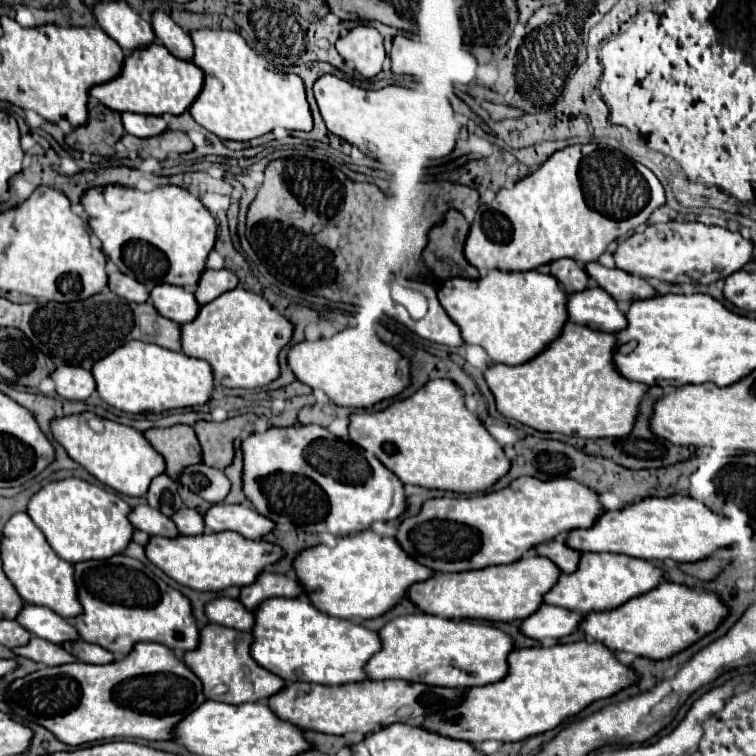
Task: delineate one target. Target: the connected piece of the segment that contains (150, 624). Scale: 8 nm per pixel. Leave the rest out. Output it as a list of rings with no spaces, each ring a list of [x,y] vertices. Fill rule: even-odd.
[[[117,555],[107,557],[105,561],[81,561],[73,567],[77,595],[83,607],[83,613],[73,619],[73,625],[83,641],[109,649],[117,659],[125,657],[137,641],[155,641],[175,649],[175,653],[197,647],[199,629],[191,615],[189,599],[161,581],[141,561],[127,555]]]

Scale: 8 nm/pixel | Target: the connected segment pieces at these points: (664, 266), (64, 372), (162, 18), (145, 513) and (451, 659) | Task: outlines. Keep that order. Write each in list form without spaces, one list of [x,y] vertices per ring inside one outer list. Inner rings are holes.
[[[699,221],[693,223],[655,223],[647,225],[643,233],[633,233],[613,253],[615,267],[637,277],[659,279],[667,283],[713,283],[739,271],[753,257],[753,243],[743,239],[741,233],[729,231],[717,225],[705,225]]]
[[[61,365],[51,375],[59,397],[69,401],[85,401],[95,391],[95,381],[89,371],[75,365]]]
[[[157,9],[151,15],[151,25],[155,31],[155,37],[161,45],[169,49],[171,55],[177,59],[191,59],[193,57],[193,43],[187,31],[183,31],[165,11]]]
[[[137,505],[129,513],[129,521],[135,529],[141,529],[149,535],[163,535],[163,537],[177,537],[175,523],[165,517],[163,513],[157,513],[157,509],[149,505]]]
[[[427,613],[397,617],[379,629],[381,649],[365,663],[369,679],[425,681],[441,687],[477,687],[495,683],[507,673],[507,655],[513,641],[501,629],[471,623],[449,621]]]

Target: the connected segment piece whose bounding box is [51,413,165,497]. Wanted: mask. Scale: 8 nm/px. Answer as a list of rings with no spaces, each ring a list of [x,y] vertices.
[[[81,413],[53,419],[51,433],[65,447],[67,455],[75,463],[85,467],[95,479],[99,479],[101,483],[109,485],[111,489],[123,495],[143,497],[149,489],[151,479],[165,471],[163,457],[145,441],[145,437],[139,431],[127,425],[113,423],[109,419],[101,419],[95,413]]]

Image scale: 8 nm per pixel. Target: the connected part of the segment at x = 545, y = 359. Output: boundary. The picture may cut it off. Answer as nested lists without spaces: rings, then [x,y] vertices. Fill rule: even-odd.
[[[565,323],[563,331],[555,341],[551,341],[551,347],[545,347],[537,357],[529,359],[527,363],[507,367],[507,365],[491,365],[483,377],[493,391],[497,411],[509,419],[515,419],[523,425],[529,425],[537,431],[547,433],[563,433],[563,435],[575,435],[577,437],[625,437],[635,421],[637,405],[647,391],[647,385],[633,383],[623,379],[615,367],[613,367],[613,351],[615,351],[615,337],[613,333],[593,331],[585,325],[577,323]]]

